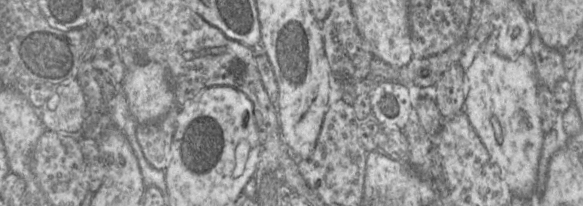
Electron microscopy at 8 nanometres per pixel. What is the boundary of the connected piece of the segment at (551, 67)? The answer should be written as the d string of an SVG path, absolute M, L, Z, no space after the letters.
M536 30L531 34L528 51L533 57L540 84L551 91L559 81L565 80L566 70L562 63L562 51L546 46Z

